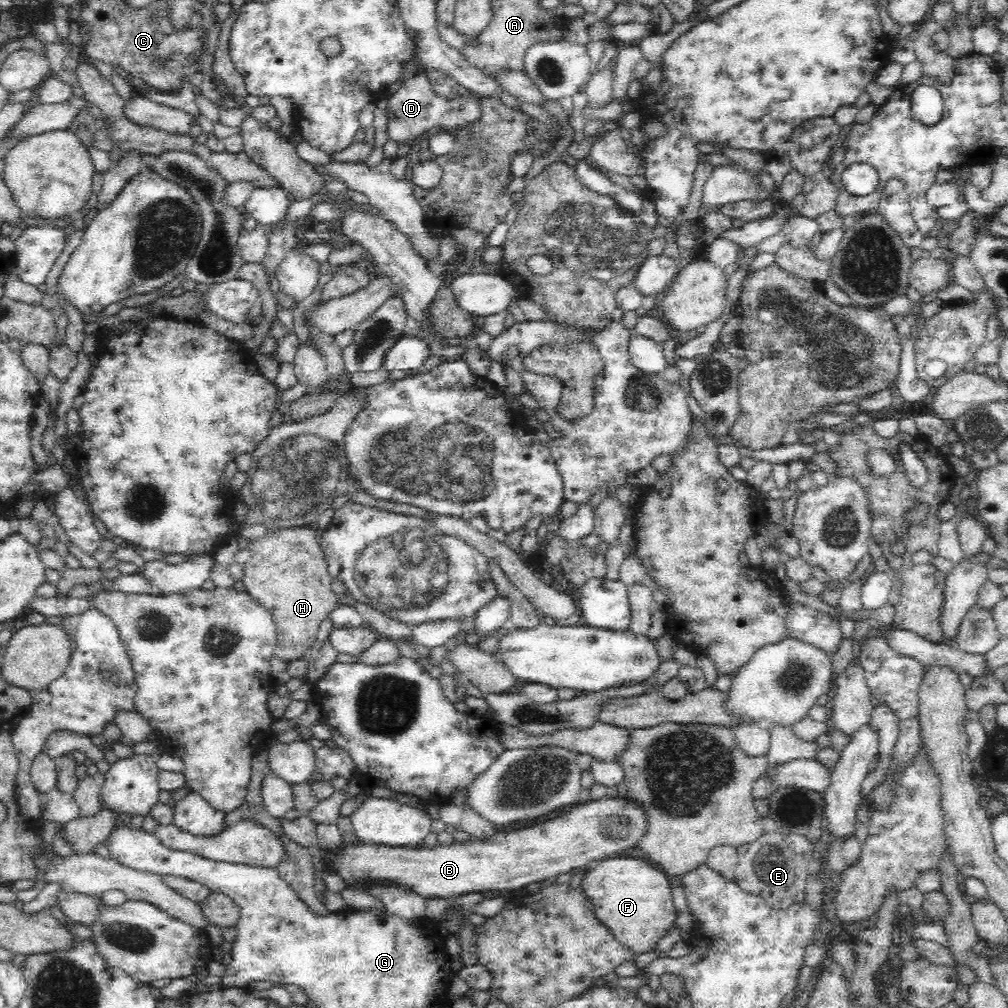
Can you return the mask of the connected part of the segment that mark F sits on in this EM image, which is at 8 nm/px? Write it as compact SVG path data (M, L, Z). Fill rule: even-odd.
M618 855L595 861L580 887L592 901L598 920L635 955L655 951L656 942L675 925L677 910L670 877L642 860Z

